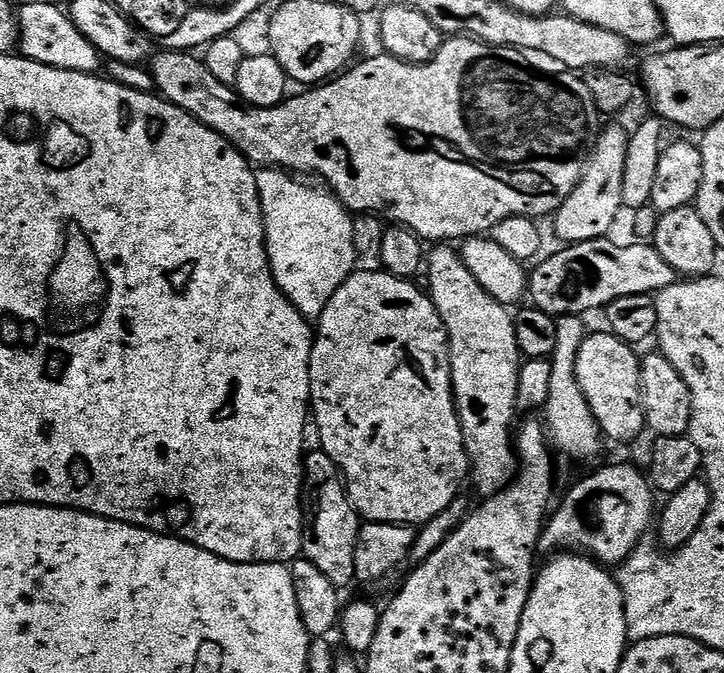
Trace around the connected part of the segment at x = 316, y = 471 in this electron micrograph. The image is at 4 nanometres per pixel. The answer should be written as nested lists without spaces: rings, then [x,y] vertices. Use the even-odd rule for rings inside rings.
[[[322,450],[309,451],[304,457],[304,551],[303,559],[309,560],[339,590],[345,590],[356,580],[354,554],[362,517],[348,498],[347,487],[337,468]]]

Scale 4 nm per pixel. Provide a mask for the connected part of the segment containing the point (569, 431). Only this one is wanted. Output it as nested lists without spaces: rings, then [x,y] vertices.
[[[562,316],[557,319],[558,346],[554,346],[554,354],[550,357],[550,394],[542,409],[546,421],[546,432],[551,445],[574,460],[592,460],[600,452],[602,433],[600,424],[594,418],[590,406],[586,402],[586,394],[582,394],[582,386],[578,382],[576,363],[578,350],[586,335],[585,321],[578,316]]]

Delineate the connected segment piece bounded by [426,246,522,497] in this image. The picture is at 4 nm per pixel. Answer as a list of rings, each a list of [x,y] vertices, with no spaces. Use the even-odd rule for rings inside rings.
[[[436,246],[436,248],[427,253],[426,256],[426,276],[428,272],[428,284],[426,283],[426,291],[432,297],[432,304],[438,310],[438,314],[444,323],[444,329],[448,332],[448,353],[452,355],[452,394],[456,398],[456,413],[460,415],[460,429],[462,430],[462,438],[464,445],[468,451],[468,459],[470,461],[470,480],[476,483],[476,488],[480,492],[484,492],[485,497],[490,497],[495,492],[500,492],[508,484],[512,483],[518,471],[518,457],[514,447],[514,432],[512,428],[512,419],[518,413],[518,405],[516,399],[518,398],[518,374],[520,373],[520,366],[522,357],[520,348],[516,344],[516,335],[514,334],[514,316],[505,305],[499,304],[496,299],[485,290],[478,278],[474,278],[474,274],[470,274],[470,270],[464,264],[463,255],[459,251],[456,252],[455,247],[452,246]]]

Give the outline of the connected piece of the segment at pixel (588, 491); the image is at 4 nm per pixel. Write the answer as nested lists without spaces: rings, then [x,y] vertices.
[[[612,464],[609,468],[600,468],[580,480],[564,496],[560,505],[555,505],[556,513],[551,513],[540,534],[539,551],[547,554],[583,554],[592,557],[598,564],[613,566],[620,564],[640,544],[648,523],[653,523],[657,497],[645,473],[632,464]]]

